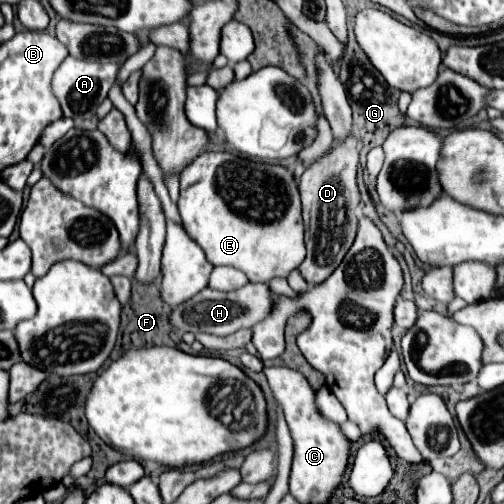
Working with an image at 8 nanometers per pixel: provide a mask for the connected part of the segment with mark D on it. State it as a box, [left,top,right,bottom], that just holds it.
[298,138,360,286]

